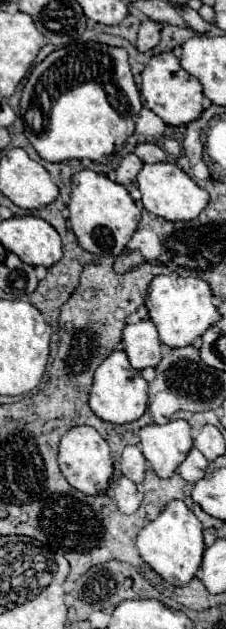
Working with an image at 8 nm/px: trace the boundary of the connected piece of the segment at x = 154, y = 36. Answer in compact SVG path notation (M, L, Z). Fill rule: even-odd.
M143 20L139 26L139 38L137 38L137 50L139 52L149 52L157 46L161 36L161 26L153 20Z

